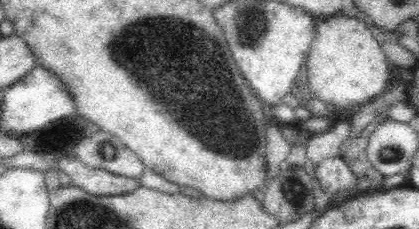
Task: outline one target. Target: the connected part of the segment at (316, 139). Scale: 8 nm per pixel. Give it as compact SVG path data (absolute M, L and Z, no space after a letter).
M348 118L347 120L336 122L332 128L320 134L315 133L307 139L305 147L308 165L312 166L315 160L323 156L329 156L329 153L336 153L342 137L351 134L351 129L353 129L353 118Z

